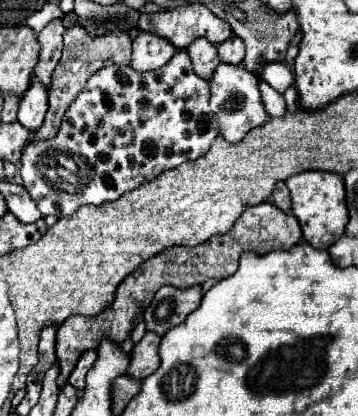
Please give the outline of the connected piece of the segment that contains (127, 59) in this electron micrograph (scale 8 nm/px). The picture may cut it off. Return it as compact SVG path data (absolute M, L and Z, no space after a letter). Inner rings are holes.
M73 25L65 31L65 47L63 57L57 63L53 75L51 75L51 87L49 87L49 111L43 121L43 127L35 133L35 139L49 139L57 133L59 123L75 95L85 87L87 79L105 65L129 65L131 63L131 37L127 31L107 31L107 35L91 37L91 33L81 25Z

